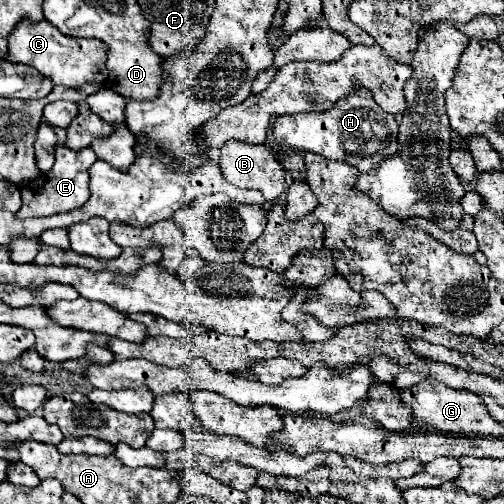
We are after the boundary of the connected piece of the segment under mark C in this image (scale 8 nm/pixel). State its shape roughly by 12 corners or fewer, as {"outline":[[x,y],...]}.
{"outline":[[20,20],[6,60],[70,88],[106,82],[106,44]]}

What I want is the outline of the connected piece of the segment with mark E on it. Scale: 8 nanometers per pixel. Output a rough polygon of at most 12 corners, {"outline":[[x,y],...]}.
{"outline":[[56,146],[54,166],[20,188],[18,218],[80,208],[92,148]]}

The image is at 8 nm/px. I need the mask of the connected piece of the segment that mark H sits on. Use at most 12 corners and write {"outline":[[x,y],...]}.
{"outline":[[364,86],[324,112],[276,116],[274,140],[370,172],[398,122]]}

